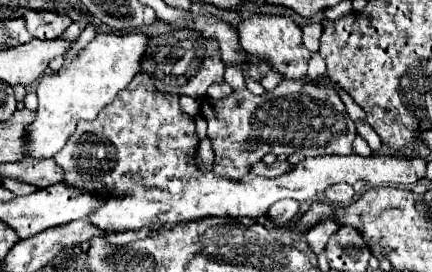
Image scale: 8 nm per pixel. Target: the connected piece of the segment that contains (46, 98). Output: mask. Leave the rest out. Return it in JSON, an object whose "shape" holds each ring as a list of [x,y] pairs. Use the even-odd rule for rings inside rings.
{"shape":[[[96,35],[74,59],[66,59],[60,71],[46,73],[38,83],[40,105],[36,109],[36,119],[24,129],[26,159],[50,159],[58,149],[64,147],[66,139],[72,135],[78,119],[96,119],[102,107],[114,101],[116,93],[122,91],[130,77],[140,71],[140,57],[148,37],[136,35]]]}

